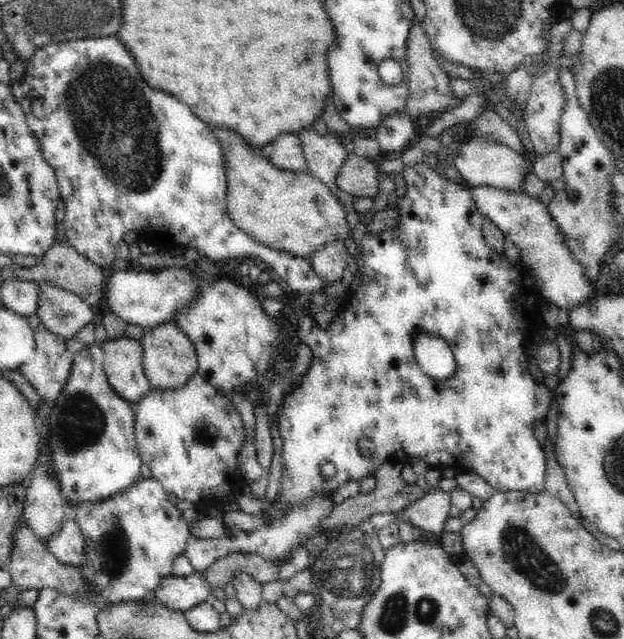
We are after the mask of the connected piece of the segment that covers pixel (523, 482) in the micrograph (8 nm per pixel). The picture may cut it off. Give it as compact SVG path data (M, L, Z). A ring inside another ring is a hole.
M424 163L415 164L414 166L406 166L402 172L404 182L406 182L406 193L402 198L398 198L398 226L391 230L380 230L380 232L366 232L362 236L362 268L364 268L364 276L358 281L351 292L348 294L346 301L339 310L334 322L322 330L319 328L316 320L312 316L313 305L301 308L298 314L299 336L298 340L310 347L314 354L312 366L308 369L308 374L302 376L302 384L292 390L288 396L284 396L282 400L282 410L278 414L280 420L280 436L284 438L284 450L282 450L282 462L284 462L284 478L282 478L282 488L280 488L280 498L278 502L270 508L264 510L258 516L248 514L240 508L236 511L224 512L221 516L226 525L238 527L238 529L248 532L261 527L268 521L277 519L279 516L285 515L285 510L292 509L296 504L302 504L312 497L322 496L324 493L336 493L336 490L343 482L348 480L360 481L364 476L372 474L378 470L382 464L401 464L404 466L412 458L423 460L431 469L446 469L448 466L459 472L476 472L480 478L483 478L496 493L508 491L526 491L531 493L539 493L545 490L546 476L546 454L544 453L542 444L538 444L540 440L538 436L534 436L534 420L544 420L546 412L550 408L550 390L544 388L543 383L534 382L534 378L528 372L528 364L526 356L524 356L524 345L528 342L523 329L524 324L530 315L534 313L532 299L537 294L537 286L534 275L530 273L530 267L526 267L524 261L520 259L518 262L509 262L506 255L492 251L492 248L485 242L482 234L482 215L475 205L471 191L448 182L448 180L434 169L426 166ZM416 330L424 330L430 332L434 336L444 338L452 352L454 352L454 360L456 360L456 376L450 376L446 380L436 380L422 374L418 368L418 362L414 357L414 349L412 349L412 336ZM362 438L369 438L375 445L372 456L364 456L362 449L358 448L358 441ZM329 462L334 465L336 474L331 479L323 479L320 473L320 466Z

